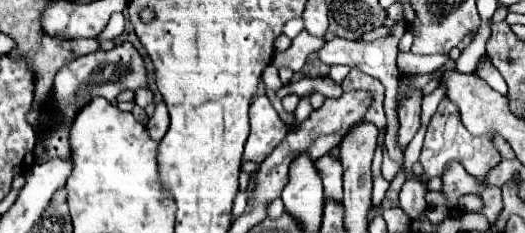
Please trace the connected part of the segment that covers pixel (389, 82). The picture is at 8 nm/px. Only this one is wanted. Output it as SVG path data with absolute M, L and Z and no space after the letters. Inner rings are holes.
M403 20L395 22L391 26L391 36L385 36L385 38L379 38L375 42L353 42L353 40L343 40L343 38L333 38L329 42L323 44L323 48L317 52L319 54L319 60L327 66L333 66L333 64L345 64L349 68L359 68L361 72L377 78L383 82L383 86L387 88L387 98L385 100L385 114L387 114L387 136L385 136L385 148L387 148L387 154L393 158L393 160L401 160L403 158L403 152L397 150L397 128L399 128L399 122L397 122L397 114L395 114L395 96L397 96L397 86L399 86L399 70L397 70L397 44L399 44L399 38L405 34L407 26L403 24Z

